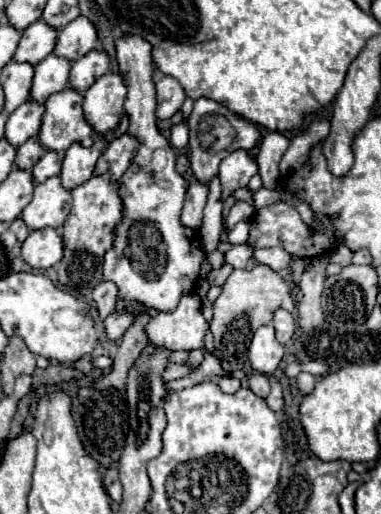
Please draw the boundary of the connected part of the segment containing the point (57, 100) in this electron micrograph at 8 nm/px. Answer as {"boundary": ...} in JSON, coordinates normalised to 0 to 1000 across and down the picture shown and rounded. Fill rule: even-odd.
{"boundary":[[[171,171],[165,179],[134,183],[123,191],[97,265],[113,288],[144,296],[171,296],[192,280],[239,288],[244,253],[218,237],[213,195],[218,187],[186,171]]]}

